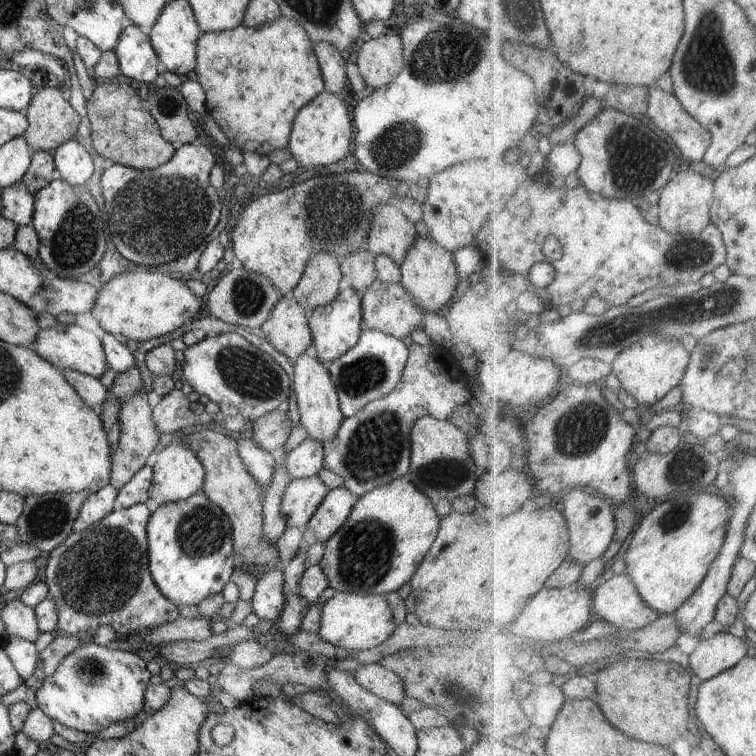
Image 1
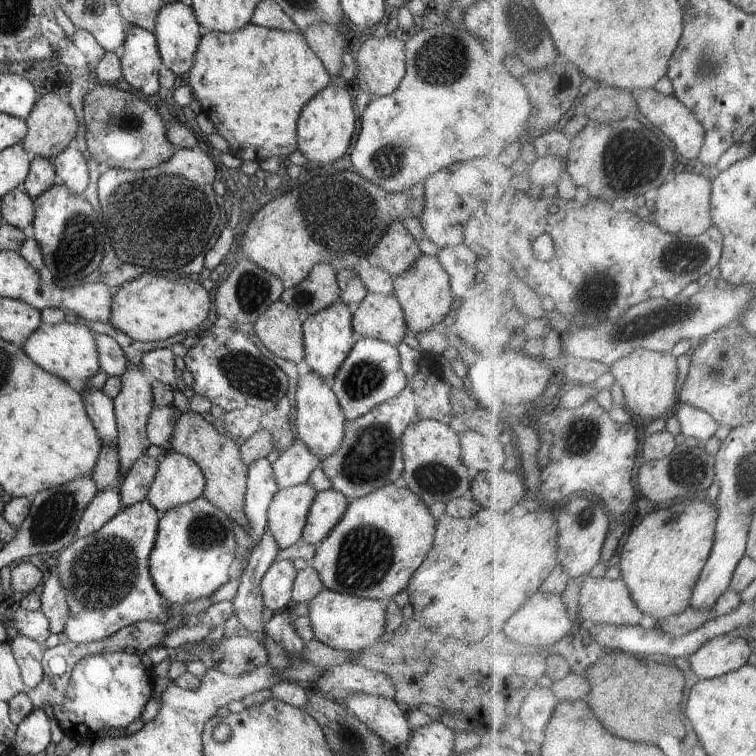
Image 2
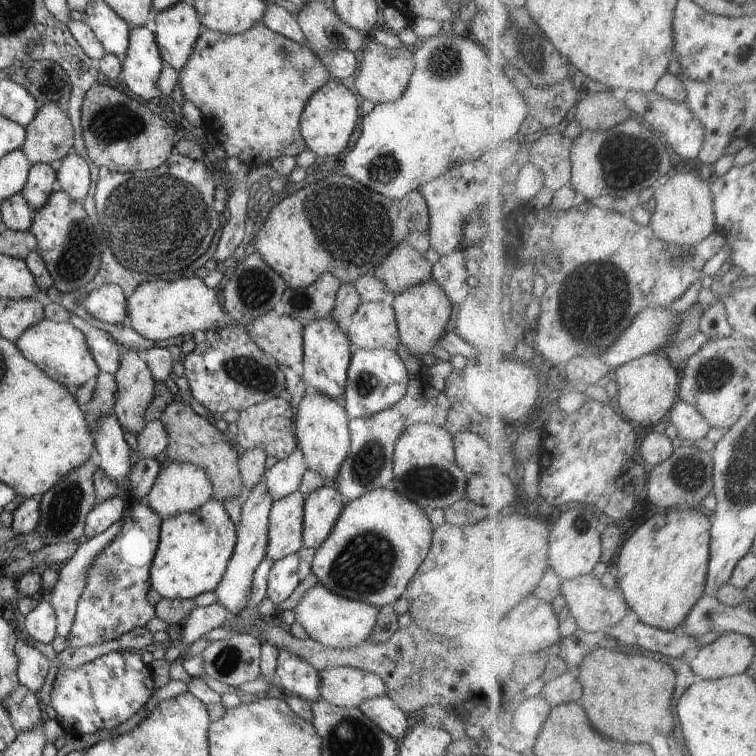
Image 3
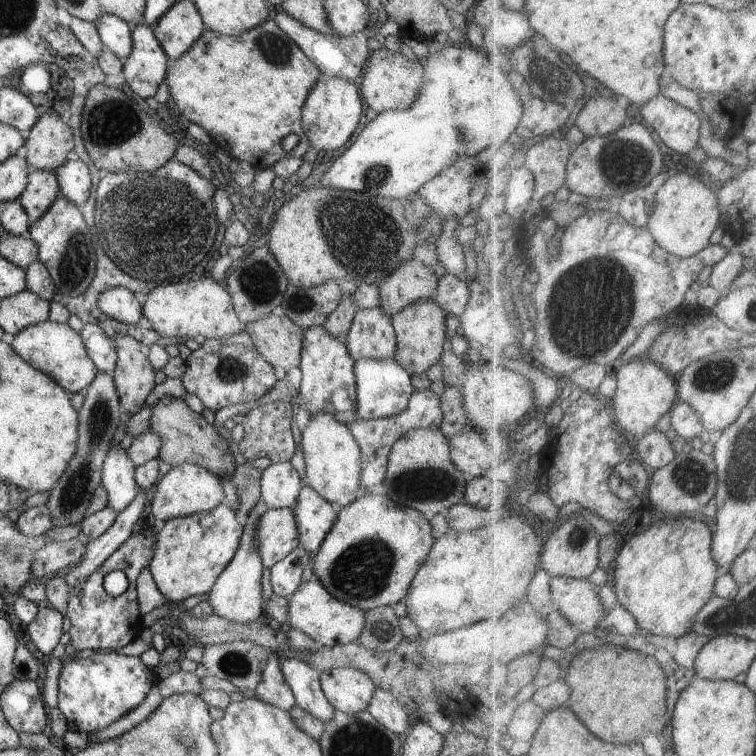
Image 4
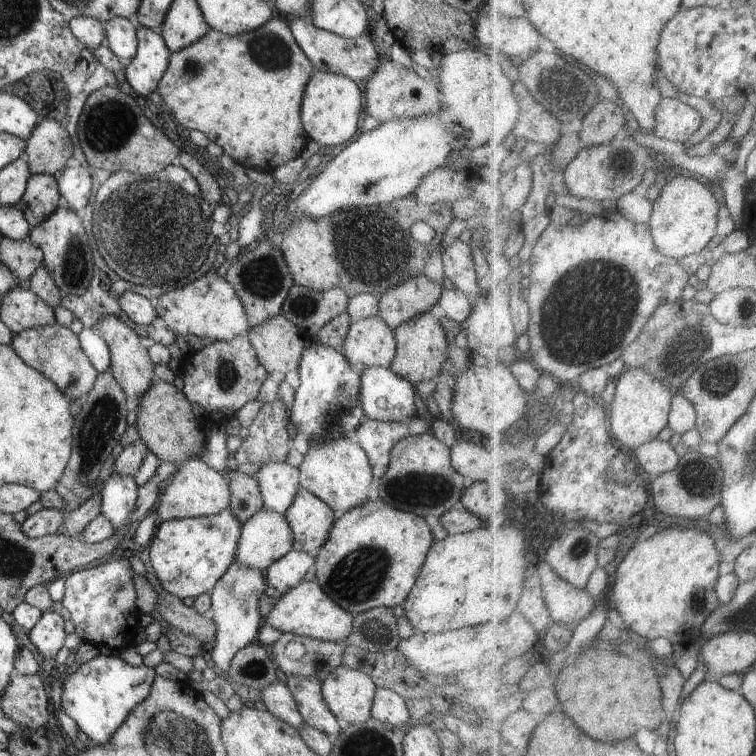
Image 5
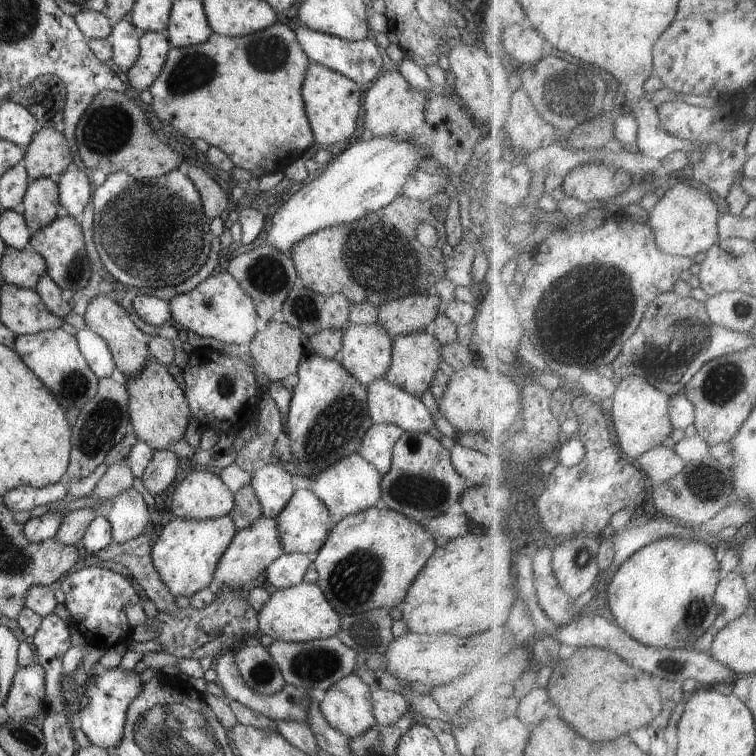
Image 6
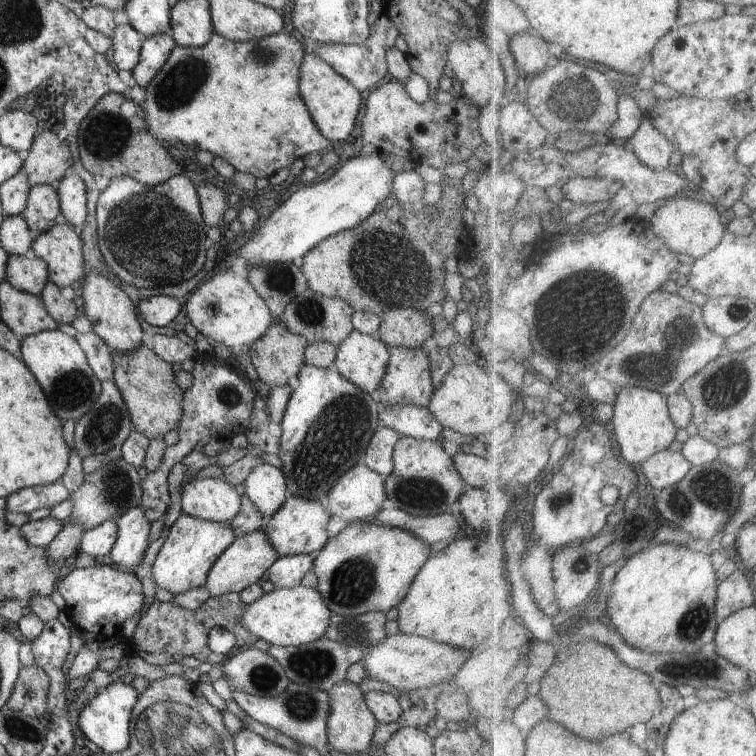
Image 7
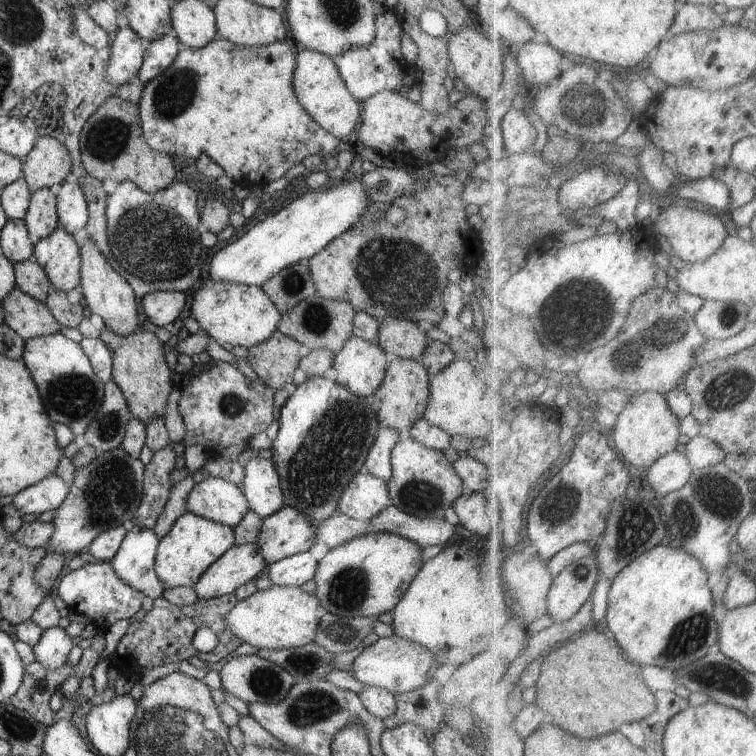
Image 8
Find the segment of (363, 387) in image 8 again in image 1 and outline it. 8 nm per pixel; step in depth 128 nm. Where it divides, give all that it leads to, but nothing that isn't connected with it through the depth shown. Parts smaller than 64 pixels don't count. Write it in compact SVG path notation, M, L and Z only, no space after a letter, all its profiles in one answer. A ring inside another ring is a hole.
M376 281L361 297L362 328L373 329L386 335L404 339L422 326L424 313L414 305L408 292L398 283L383 284Z

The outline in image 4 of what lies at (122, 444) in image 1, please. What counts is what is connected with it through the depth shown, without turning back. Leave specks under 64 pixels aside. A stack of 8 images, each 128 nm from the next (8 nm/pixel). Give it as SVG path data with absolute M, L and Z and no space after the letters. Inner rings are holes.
M118 334L115 338L117 361L111 374L123 412L133 416L141 409L156 386L155 370L150 366L146 349L137 340Z

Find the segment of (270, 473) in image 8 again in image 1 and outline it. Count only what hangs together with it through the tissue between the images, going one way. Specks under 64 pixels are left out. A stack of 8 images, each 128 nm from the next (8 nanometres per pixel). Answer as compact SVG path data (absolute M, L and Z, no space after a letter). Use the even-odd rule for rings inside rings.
M306 439L283 458L283 472L291 481L317 476L323 469L323 446L318 441Z

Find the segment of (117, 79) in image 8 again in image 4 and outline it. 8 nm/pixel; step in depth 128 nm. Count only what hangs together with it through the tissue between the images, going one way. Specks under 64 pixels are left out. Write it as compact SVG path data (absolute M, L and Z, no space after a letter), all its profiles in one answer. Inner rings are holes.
M102 14L96 23L103 46L118 56L123 63L126 62L132 50L131 26L112 14Z

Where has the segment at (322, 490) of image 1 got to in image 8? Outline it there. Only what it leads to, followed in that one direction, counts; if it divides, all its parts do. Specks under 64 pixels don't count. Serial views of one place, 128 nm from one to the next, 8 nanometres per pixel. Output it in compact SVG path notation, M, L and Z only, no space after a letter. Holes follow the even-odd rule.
M256 543L232 546L200 576L193 587L195 594L198 599L211 600L234 593L261 576L266 564Z

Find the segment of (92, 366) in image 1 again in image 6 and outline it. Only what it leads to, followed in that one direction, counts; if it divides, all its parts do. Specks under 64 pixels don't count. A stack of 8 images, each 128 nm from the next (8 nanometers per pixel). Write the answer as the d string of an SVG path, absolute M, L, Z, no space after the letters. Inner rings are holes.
M62 328L43 331L15 338L13 349L26 367L48 388L54 399L65 411L70 408L83 409L97 392L99 379L88 367L80 353L75 336L64 332Z

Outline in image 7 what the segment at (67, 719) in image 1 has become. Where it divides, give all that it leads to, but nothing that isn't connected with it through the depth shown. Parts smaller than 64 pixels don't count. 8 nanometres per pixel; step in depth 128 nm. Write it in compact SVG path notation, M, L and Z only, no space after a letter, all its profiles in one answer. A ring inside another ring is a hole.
M122 681L99 689L98 694L84 705L79 715L78 725L87 740L96 744L104 753L126 751L130 743L130 716L138 696L132 684L124 684Z

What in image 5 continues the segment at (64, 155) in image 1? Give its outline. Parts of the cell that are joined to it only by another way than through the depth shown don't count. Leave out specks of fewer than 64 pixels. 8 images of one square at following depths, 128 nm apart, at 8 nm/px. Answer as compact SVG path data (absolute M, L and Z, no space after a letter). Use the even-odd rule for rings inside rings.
M84 166L65 168L57 181L60 195L72 211L84 210L92 196L92 174Z

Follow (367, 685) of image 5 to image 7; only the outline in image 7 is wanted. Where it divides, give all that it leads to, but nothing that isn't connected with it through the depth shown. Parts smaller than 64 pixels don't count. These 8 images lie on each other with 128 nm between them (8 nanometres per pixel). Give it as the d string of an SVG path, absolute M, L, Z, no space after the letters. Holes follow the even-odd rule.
M348 681L335 685L328 691L331 712L327 721L329 748L342 754L366 753L373 744L376 726L379 724L368 709L363 692Z

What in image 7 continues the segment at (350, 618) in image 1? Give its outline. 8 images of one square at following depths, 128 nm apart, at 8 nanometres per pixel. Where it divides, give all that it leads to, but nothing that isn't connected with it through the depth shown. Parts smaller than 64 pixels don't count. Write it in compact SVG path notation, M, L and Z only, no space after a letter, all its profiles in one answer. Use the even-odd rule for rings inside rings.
M296 585L276 587L273 592L264 593L259 600L245 605L239 620L241 626L256 636L256 639L271 645L298 647L324 637L331 614L316 588Z

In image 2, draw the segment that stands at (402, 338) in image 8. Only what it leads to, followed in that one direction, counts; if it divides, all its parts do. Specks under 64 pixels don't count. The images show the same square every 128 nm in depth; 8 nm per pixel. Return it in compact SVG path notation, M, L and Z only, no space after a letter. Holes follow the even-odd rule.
M392 222L386 228L386 234L370 250L365 264L382 268L395 278L408 268L412 268L412 264L420 260L422 254L416 239L406 230L402 222Z

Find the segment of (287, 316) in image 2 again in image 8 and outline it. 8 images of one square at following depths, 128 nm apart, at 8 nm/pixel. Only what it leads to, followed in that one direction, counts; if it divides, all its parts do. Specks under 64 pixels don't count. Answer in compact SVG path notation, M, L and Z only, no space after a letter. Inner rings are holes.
M276 330L269 340L248 349L247 362L262 383L278 391L293 382L293 375L302 358L311 351Z

